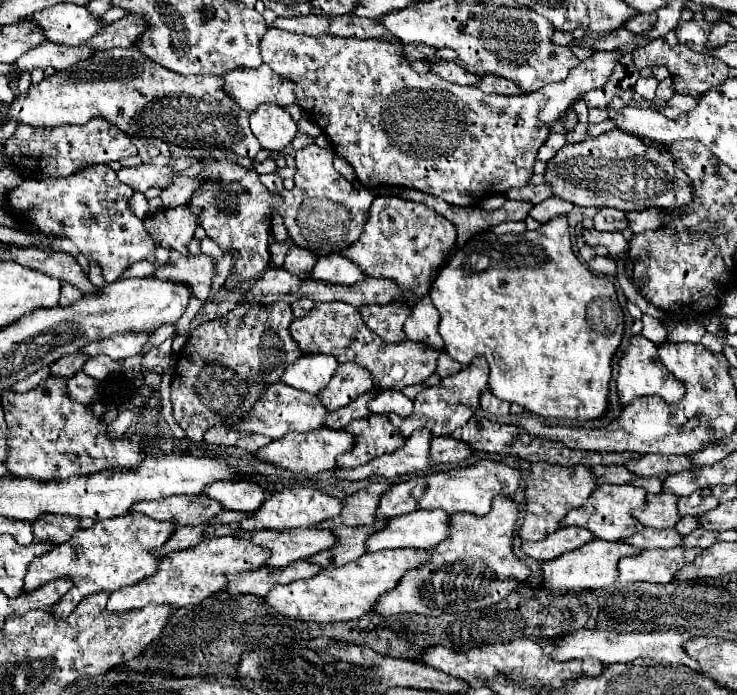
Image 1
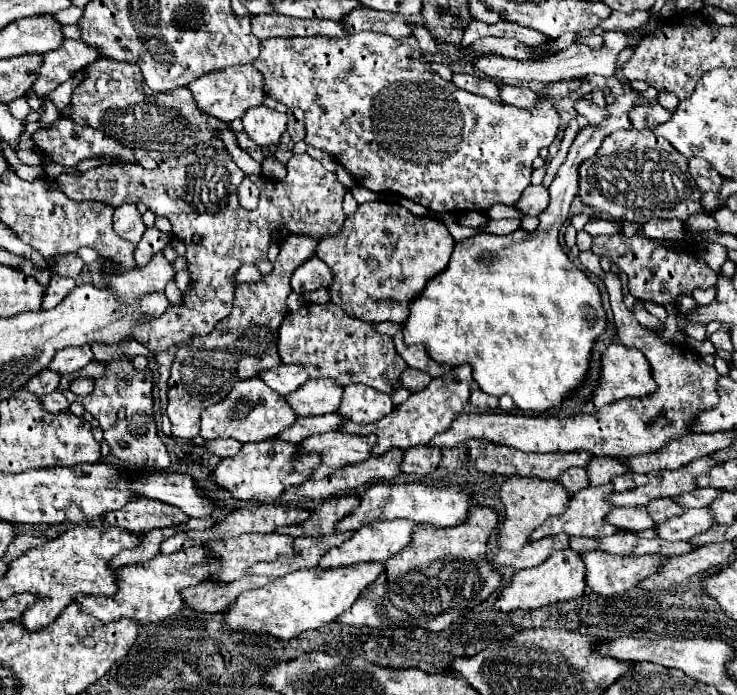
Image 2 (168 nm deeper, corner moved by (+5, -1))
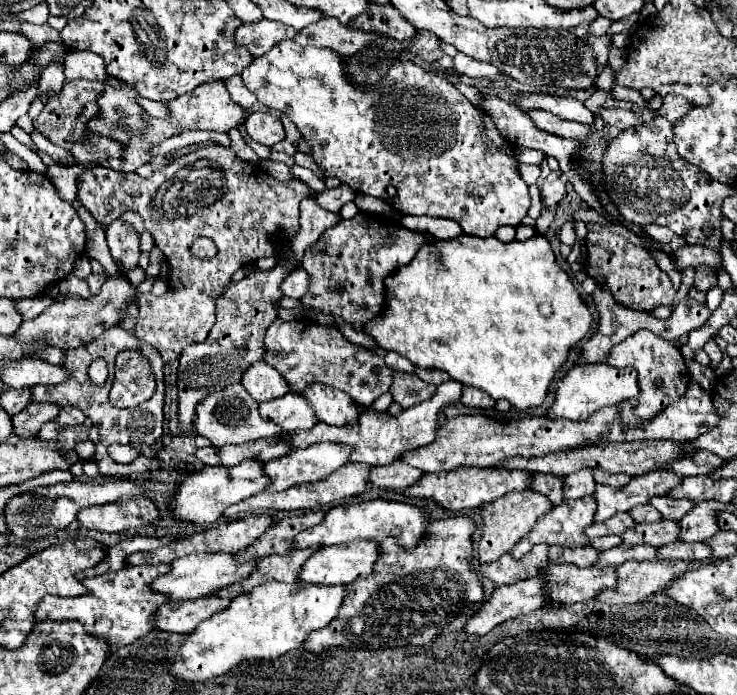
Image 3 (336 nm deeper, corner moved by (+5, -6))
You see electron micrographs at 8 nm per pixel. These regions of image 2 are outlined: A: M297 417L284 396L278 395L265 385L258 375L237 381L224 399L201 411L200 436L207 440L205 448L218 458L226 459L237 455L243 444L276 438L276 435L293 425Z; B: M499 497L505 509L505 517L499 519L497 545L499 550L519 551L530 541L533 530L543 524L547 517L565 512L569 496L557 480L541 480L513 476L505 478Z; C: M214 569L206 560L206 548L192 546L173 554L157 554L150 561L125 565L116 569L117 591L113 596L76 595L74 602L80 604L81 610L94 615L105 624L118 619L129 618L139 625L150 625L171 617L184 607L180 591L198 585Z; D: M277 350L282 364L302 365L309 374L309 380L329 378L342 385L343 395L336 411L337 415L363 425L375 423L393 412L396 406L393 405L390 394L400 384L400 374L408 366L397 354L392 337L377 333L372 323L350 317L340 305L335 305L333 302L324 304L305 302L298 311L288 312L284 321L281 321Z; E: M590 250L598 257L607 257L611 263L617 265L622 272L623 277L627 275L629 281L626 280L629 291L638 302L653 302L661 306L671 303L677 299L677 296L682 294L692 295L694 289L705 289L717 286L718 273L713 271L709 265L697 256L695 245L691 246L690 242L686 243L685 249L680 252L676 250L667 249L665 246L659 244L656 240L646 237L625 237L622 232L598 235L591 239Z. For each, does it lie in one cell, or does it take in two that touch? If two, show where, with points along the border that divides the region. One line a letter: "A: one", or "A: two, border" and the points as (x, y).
A: two, border (207, 440), (218, 437), (230, 437), (242, 444)
B: one
C: one
D: two, border (343, 386), (345, 384), (360, 383), (389, 394)
E: one

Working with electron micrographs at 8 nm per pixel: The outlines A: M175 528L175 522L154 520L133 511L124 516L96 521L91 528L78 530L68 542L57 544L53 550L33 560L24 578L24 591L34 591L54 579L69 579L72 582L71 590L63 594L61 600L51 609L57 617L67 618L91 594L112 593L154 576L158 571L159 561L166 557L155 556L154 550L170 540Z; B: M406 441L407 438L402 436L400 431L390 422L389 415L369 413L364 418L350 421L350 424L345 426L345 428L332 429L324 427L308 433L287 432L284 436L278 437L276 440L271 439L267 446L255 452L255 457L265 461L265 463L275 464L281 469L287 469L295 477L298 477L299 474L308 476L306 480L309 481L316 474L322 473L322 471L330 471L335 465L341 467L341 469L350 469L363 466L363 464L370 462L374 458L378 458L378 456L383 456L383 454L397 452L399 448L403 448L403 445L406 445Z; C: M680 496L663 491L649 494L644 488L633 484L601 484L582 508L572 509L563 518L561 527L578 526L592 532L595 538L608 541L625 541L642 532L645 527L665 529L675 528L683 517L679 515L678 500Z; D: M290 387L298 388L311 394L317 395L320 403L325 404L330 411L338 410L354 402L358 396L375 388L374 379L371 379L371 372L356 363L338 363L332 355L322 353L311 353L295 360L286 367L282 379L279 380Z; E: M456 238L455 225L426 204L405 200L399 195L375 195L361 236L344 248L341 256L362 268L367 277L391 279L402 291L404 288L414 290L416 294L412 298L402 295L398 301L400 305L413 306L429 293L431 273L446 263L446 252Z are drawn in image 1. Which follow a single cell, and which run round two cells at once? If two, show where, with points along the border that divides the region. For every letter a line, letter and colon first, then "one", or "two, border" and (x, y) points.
A: one
B: two, border (344, 429), (354, 437), (354, 445), (336, 458), (336, 464)
C: two, border (647, 493), (646, 505), (635, 509), (631, 513), (645, 526)
D: two, border (340, 363), (327, 384), (317, 395)
E: one

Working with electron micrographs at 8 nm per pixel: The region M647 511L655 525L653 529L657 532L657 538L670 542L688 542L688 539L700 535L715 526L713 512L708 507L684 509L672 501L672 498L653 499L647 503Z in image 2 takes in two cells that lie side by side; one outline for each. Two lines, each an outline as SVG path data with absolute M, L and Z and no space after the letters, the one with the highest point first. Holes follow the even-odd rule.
M668 497L649 501L646 508L655 524L665 523L671 517L684 513L684 507L680 507L677 502Z
M708 507L684 509L684 513L671 517L668 521L661 524L653 525L653 529L657 532L657 538L670 542L688 542L688 539L700 535L704 531L708 531L715 526L715 518L713 512Z

